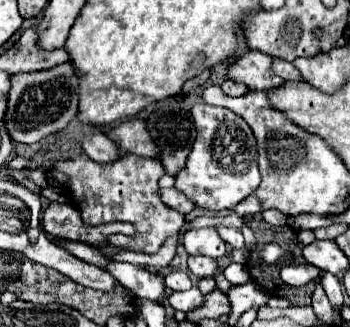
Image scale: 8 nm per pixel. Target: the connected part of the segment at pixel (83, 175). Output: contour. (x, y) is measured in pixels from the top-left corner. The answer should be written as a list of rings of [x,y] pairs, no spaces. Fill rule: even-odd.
[[[81,154],[75,160],[65,160],[65,162],[57,162],[55,170],[63,172],[69,176],[69,186],[67,186],[67,196],[69,202],[73,206],[79,208],[83,222],[91,224],[91,226],[99,226],[99,224],[107,224],[107,222],[131,222],[137,230],[135,238],[111,238],[111,246],[119,246],[119,248],[129,248],[129,250],[139,250],[145,254],[155,254],[161,244],[169,238],[175,236],[181,226],[185,224],[185,216],[179,214],[177,210],[171,210],[169,206],[165,206],[161,202],[159,196],[159,178],[165,174],[163,164],[157,158],[139,158],[135,154],[123,154],[117,162],[113,164],[99,164],[95,160],[91,160],[87,154]]]

